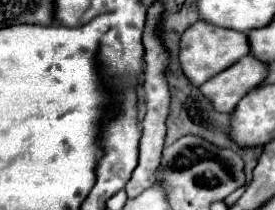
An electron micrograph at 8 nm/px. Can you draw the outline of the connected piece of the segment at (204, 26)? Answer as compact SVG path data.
M197 21L195 25L191 25L179 39L179 65L183 69L183 75L195 87L205 83L207 79L211 79L213 75L221 73L223 69L231 67L235 61L239 61L247 53L249 53L249 43L247 43L245 33L215 27L211 23L203 23L203 21Z

